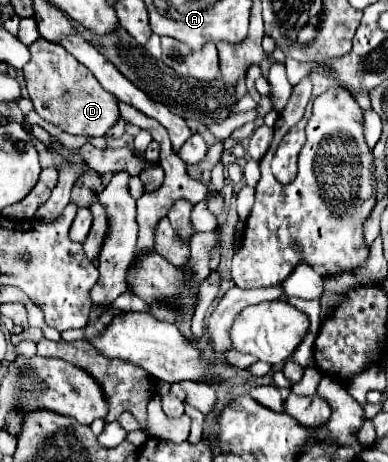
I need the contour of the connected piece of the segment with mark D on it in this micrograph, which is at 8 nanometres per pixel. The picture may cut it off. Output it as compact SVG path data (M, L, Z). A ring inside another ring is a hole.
M39 37L29 45L31 61L23 67L25 83L35 111L55 127L71 135L93 135L101 137L121 119L119 101L115 95L105 91L101 83L83 67L71 53L67 53L59 43L51 43Z

